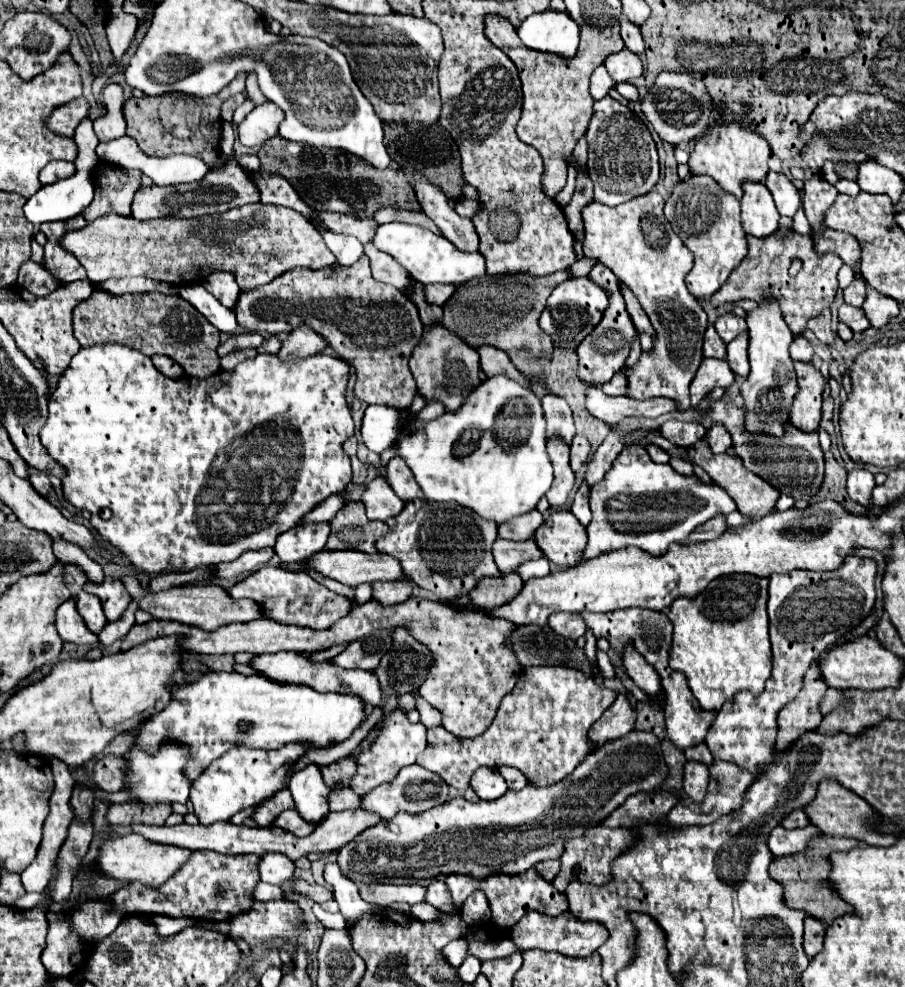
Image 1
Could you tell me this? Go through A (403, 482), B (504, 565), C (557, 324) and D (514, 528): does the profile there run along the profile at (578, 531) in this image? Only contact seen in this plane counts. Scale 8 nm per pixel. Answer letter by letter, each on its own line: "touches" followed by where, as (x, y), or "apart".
A: apart
B: touches (537, 546)
C: apart
D: touches (537, 528)

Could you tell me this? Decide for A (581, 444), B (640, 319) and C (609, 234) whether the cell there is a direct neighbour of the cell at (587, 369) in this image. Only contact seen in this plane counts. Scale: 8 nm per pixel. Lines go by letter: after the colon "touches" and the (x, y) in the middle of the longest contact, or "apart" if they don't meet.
A: apart
B: touches (626, 308)
C: touches (609, 269)

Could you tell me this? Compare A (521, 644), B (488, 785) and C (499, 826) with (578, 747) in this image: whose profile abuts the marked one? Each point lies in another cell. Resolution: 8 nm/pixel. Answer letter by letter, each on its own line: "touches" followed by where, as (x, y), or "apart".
A: touches (561, 666)
B: touches (477, 768)
C: touches (566, 775)

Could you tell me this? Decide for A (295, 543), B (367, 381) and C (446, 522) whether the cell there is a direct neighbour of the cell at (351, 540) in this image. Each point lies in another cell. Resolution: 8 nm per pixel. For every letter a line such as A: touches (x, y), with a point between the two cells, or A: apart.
A: touches (328, 535)
B: apart
C: touches (382, 535)

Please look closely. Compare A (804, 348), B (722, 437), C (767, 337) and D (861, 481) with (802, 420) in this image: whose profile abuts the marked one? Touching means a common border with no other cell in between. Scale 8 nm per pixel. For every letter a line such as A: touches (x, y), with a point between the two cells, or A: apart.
A: touches (802, 362)
B: apart
C: touches (796, 393)
D: apart

